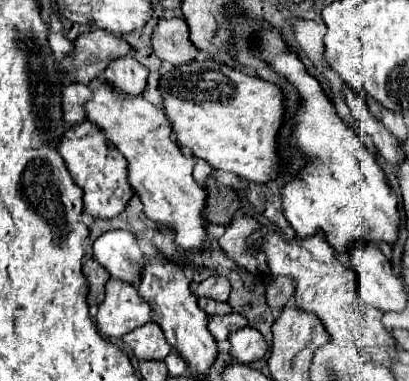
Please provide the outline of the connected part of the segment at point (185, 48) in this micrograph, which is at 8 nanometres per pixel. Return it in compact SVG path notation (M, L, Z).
M159 19L151 43L155 55L175 67L197 59L197 49L189 41L189 27L183 19Z

